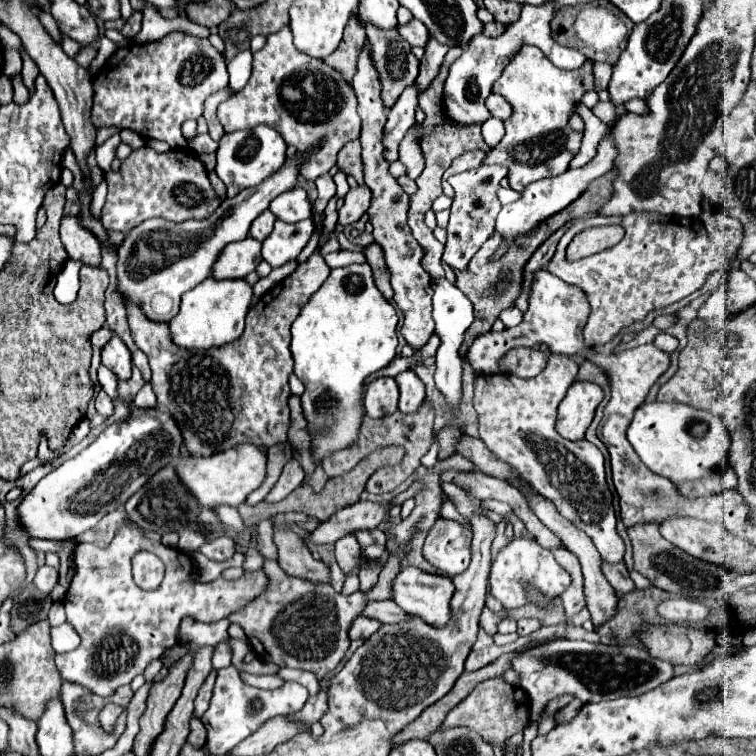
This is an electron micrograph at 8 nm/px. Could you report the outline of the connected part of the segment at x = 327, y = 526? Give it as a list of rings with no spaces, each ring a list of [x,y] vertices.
[[[358,502],[352,506],[342,508],[330,520],[322,522],[312,534],[310,542],[314,544],[334,544],[346,534],[356,530],[374,528],[384,520],[384,508],[374,502]]]

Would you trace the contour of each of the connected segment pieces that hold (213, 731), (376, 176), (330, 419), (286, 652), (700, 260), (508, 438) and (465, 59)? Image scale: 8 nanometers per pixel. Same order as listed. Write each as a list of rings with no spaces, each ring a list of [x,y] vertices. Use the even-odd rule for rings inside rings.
[[[234,666],[222,668],[218,670],[218,676],[216,676],[210,706],[202,716],[202,724],[208,730],[206,746],[212,754],[228,754],[244,738],[254,734],[270,716],[294,714],[304,706],[306,700],[308,700],[308,690],[296,682],[286,682],[278,690],[260,690],[244,684]]]
[[[370,42],[362,48],[358,54],[358,70],[352,78],[352,88],[358,98],[358,112],[362,118],[362,160],[364,160],[364,182],[372,190],[372,204],[370,204],[370,220],[374,224],[374,240],[382,246],[384,250],[384,260],[390,270],[390,280],[394,288],[394,302],[400,306],[404,314],[404,324],[402,324],[402,336],[406,342],[414,348],[420,350],[428,338],[434,332],[434,320],[430,312],[430,300],[432,300],[432,278],[428,272],[422,268],[422,258],[424,258],[424,248],[414,240],[410,226],[406,222],[408,214],[408,196],[402,192],[398,182],[392,178],[388,172],[388,162],[384,158],[384,126],[386,126],[386,108],[380,98],[382,92],[382,82],[380,76],[374,68],[372,56],[370,56]]]
[[[350,264],[344,268],[334,268],[326,282],[312,294],[308,304],[302,308],[300,316],[294,320],[290,352],[294,358],[294,374],[306,386],[302,394],[302,408],[304,418],[308,422],[308,434],[312,438],[312,454],[318,462],[334,456],[340,450],[350,448],[358,440],[358,432],[366,416],[364,380],[370,374],[386,368],[394,360],[398,346],[396,324],[396,310],[376,288],[368,264]]]
[[[402,542],[394,552],[390,552],[386,568],[382,568],[378,584],[374,588],[370,588],[368,592],[358,590],[350,596],[336,594],[330,584],[306,584],[304,580],[286,574],[276,560],[264,560],[264,572],[270,576],[270,588],[266,588],[266,592],[258,596],[254,604],[248,604],[246,608],[242,608],[242,612],[234,612],[234,616],[230,616],[230,622],[244,628],[252,650],[260,660],[308,670],[318,680],[322,680],[344,658],[350,646],[348,630],[352,622],[362,614],[366,604],[374,600],[392,600],[392,584],[400,572],[402,556],[410,552],[408,546],[410,542]]]
[[[630,212],[626,216],[608,218],[596,214],[578,220],[560,238],[556,254],[548,264],[550,272],[558,274],[567,284],[580,286],[590,298],[592,312],[584,328],[584,342],[590,348],[610,342],[622,328],[640,322],[650,310],[666,308],[668,304],[690,296],[720,268],[724,268],[724,260],[720,256],[718,262],[718,250],[712,246],[700,218],[664,216],[660,212]],[[602,224],[620,224],[626,230],[624,238],[610,250],[568,262],[566,248],[574,236]]]
[[[552,352],[548,366],[534,378],[514,378],[512,374],[480,374],[474,378],[474,408],[480,420],[480,438],[502,462],[510,464],[526,482],[530,482],[542,496],[550,498],[558,512],[568,518],[574,526],[582,528],[600,552],[602,562],[618,564],[624,562],[624,540],[616,532],[616,512],[612,506],[612,492],[606,484],[604,454],[588,440],[566,440],[556,432],[556,408],[566,396],[568,388],[576,382],[578,364],[568,354]]]
[[[544,4],[544,6],[524,6],[522,8],[522,16],[518,18],[518,22],[510,24],[506,28],[504,34],[500,34],[498,38],[488,38],[488,36],[478,36],[468,44],[468,50],[452,64],[450,74],[446,78],[446,86],[444,86],[444,100],[446,100],[446,114],[454,120],[458,120],[458,124],[484,123],[491,117],[490,112],[484,106],[486,98],[492,92],[492,84],[500,78],[502,70],[506,68],[506,64],[512,60],[512,56],[524,46],[524,44],[532,44],[538,46],[546,58],[564,70],[574,70],[580,68],[586,62],[586,56],[580,54],[578,50],[570,50],[564,48],[560,44],[556,44],[550,36],[550,20],[554,18],[554,12],[562,8],[558,4]]]

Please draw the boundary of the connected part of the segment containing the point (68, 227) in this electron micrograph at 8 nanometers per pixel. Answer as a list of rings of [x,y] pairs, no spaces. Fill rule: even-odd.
[[[76,216],[62,218],[60,236],[62,236],[62,244],[64,244],[70,260],[78,260],[84,266],[100,268],[100,264],[102,264],[100,244],[98,244],[98,240],[94,240],[92,232],[86,232],[86,228],[82,228],[78,224]]]

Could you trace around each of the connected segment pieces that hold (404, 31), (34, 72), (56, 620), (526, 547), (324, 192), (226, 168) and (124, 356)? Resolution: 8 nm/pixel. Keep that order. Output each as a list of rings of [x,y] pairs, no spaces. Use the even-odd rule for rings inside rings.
[[[410,20],[410,24],[400,26],[398,32],[400,32],[400,36],[406,38],[412,46],[424,48],[424,46],[428,44],[428,40],[430,40],[430,34],[428,34],[426,26],[422,26],[418,20]]]
[[[26,52],[22,54],[23,68],[22,68],[22,80],[29,92],[32,94],[35,91],[35,79],[39,74],[39,69],[35,62],[28,56]]]
[[[54,602],[52,608],[50,608],[50,614],[48,614],[48,622],[50,622],[52,626],[58,626],[58,624],[62,624],[64,620],[66,620],[66,612],[64,612],[64,608],[62,608],[62,602]]]
[[[516,538],[516,540],[508,542],[500,550],[498,558],[492,564],[492,572],[490,572],[490,594],[506,610],[524,606],[526,604],[526,596],[524,596],[521,582],[527,582],[527,584],[538,588],[543,594],[548,594],[548,596],[554,598],[554,596],[560,596],[570,586],[572,576],[554,560],[554,556],[546,548],[538,546],[530,538]],[[522,578],[524,578],[524,581]]]
[[[324,174],[324,176],[316,178],[316,190],[318,190],[318,200],[314,202],[314,210],[322,212],[328,204],[328,200],[336,194],[336,186],[334,186],[332,178],[328,174]]]
[[[258,126],[250,132],[238,130],[232,134],[224,134],[216,154],[218,154],[216,174],[226,184],[228,198],[234,198],[238,192],[252,188],[254,184],[260,184],[262,180],[266,180],[268,176],[272,176],[274,172],[278,172],[284,166],[286,142],[282,140],[282,136],[278,136],[278,132],[274,132],[274,128]]]
[[[118,336],[102,348],[102,364],[112,370],[118,380],[128,380],[132,376],[132,354]]]

